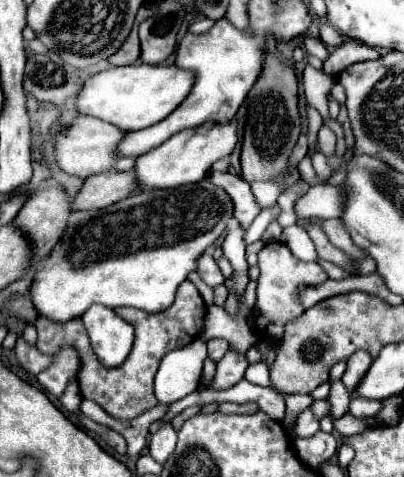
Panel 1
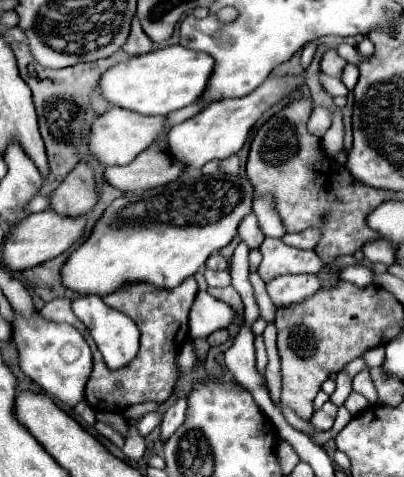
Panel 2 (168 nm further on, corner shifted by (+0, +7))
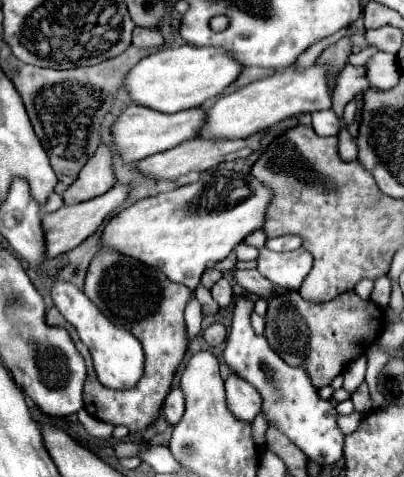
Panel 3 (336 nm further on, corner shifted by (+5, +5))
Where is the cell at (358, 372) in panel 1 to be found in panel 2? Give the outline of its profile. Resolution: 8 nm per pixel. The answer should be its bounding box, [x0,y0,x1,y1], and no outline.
[353,370,377,404]

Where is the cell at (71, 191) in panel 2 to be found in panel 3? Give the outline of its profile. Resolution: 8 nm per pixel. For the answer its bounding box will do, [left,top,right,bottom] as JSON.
[62,146,114,204]

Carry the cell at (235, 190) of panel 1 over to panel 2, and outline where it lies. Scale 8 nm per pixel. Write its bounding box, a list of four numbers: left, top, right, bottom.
[239,214,265,250]

